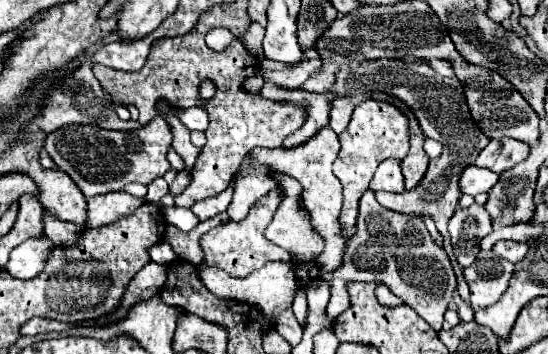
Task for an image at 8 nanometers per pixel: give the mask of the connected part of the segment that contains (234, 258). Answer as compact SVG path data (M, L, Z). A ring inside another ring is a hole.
M275 188L273 192L265 194L265 196L251 208L251 212L249 212L249 216L247 216L245 220L241 220L241 222L227 222L227 224L223 224L223 226L217 226L217 228L209 230L205 236L201 236L201 248L203 248L203 252L205 252L205 264L203 264L201 268L205 268L205 266L217 266L217 268L225 270L227 274L233 277L246 277L254 270L265 266L267 262L289 262L289 260L291 260L289 252L285 252L283 248L277 248L277 244L273 244L271 240L267 240L267 238L263 236L263 232L265 232L265 228L269 226L271 216L275 214L279 202L281 202L281 188Z

